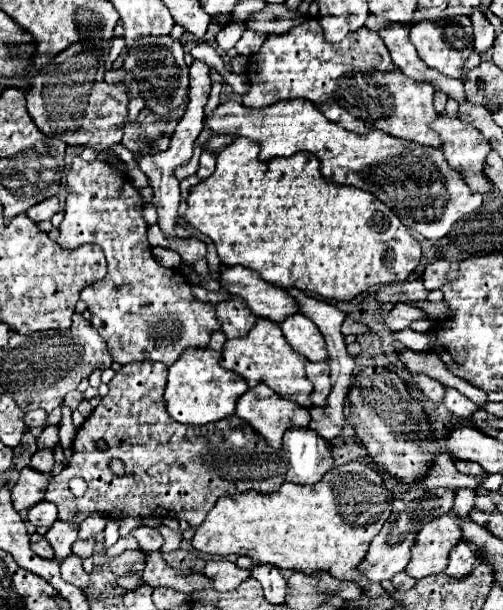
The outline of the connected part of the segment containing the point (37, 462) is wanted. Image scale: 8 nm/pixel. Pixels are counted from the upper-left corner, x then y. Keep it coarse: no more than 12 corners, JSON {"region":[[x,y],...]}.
{"region":[[41,448],[31,458],[31,468],[51,474],[53,448]]}

